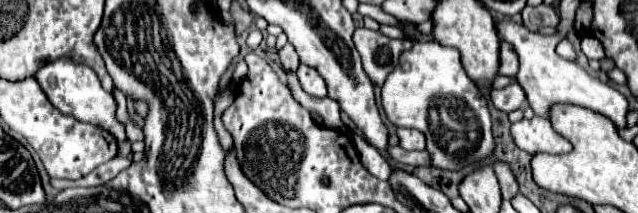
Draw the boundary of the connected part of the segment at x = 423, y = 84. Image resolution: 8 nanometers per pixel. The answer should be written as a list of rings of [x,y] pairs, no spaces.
[[[436,40],[414,42],[410,50],[402,52],[400,66],[388,74],[382,86],[382,108],[392,124],[424,132],[426,150],[438,168],[456,170],[476,166],[494,150],[486,96],[466,76],[460,52]]]

